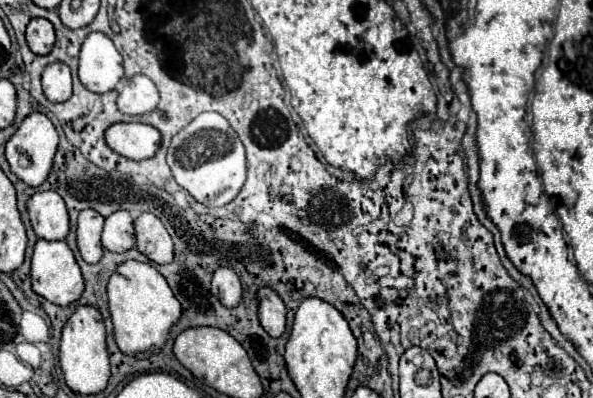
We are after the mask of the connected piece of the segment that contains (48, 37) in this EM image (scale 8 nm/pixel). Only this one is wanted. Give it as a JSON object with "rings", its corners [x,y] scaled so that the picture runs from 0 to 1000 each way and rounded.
{"rings":[[[69,43],[52,48],[46,63],[46,108],[59,138],[79,138],[93,108],[89,63]]]}

